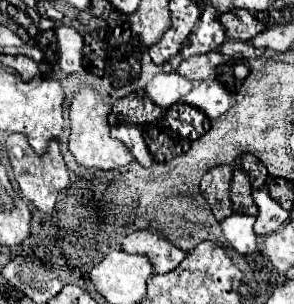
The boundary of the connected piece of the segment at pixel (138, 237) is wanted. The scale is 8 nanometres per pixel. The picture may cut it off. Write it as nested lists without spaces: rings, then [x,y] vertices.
[[[152,230],[128,234],[122,242],[122,250],[130,254],[146,254],[154,264],[154,272],[160,272],[160,274],[174,270],[186,256],[184,250],[170,244],[166,238],[158,236]]]

